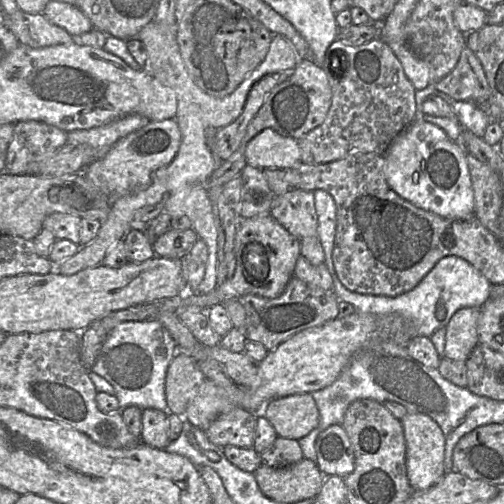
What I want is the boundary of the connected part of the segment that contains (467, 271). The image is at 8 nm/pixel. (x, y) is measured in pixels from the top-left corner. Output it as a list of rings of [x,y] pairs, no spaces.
[[[457,256],[440,259],[432,270],[412,290],[398,296],[362,294],[347,289],[339,280],[332,262],[324,262],[333,280],[333,292],[340,301],[352,304],[356,311],[385,317],[398,314],[411,329],[411,337],[431,337],[439,328],[445,327],[459,309],[482,307],[489,299],[492,284],[466,260]]]

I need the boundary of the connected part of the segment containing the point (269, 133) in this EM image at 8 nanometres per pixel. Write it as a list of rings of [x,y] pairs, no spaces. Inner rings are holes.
[[[267,128],[245,148],[247,165],[259,169],[291,169],[302,163],[298,140]]]

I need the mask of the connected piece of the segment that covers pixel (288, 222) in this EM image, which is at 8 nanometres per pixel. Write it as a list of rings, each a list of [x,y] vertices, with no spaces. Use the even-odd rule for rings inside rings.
[[[291,189],[284,194],[276,195],[270,214],[300,241],[318,234],[314,191]]]

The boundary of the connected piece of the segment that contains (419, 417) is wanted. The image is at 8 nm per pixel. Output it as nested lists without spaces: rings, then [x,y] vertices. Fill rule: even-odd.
[[[408,412],[400,421],[406,442],[406,468],[410,485],[413,491],[428,490],[437,484],[446,473],[444,433],[440,426],[426,414]]]

